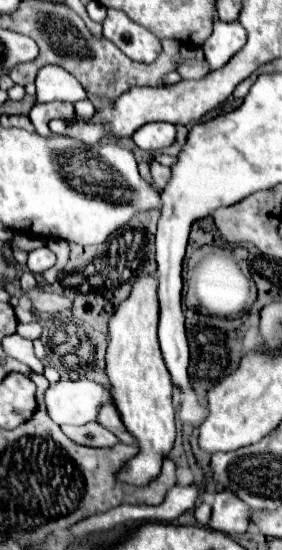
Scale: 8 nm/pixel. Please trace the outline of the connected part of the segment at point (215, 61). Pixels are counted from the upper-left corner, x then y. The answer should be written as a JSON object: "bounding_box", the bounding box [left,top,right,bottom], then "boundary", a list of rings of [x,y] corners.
{"bounding_box":[202,22,246,70],"boundary":[[[216,22],[214,32],[204,42],[202,50],[212,70],[224,66],[246,44],[246,30],[240,22]]]}

